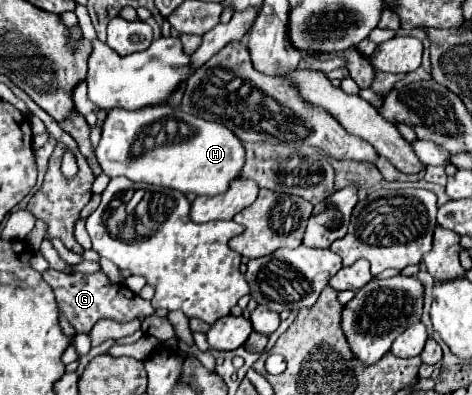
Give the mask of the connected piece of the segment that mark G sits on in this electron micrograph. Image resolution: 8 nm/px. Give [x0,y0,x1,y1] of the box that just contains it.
[42,269,154,333]

